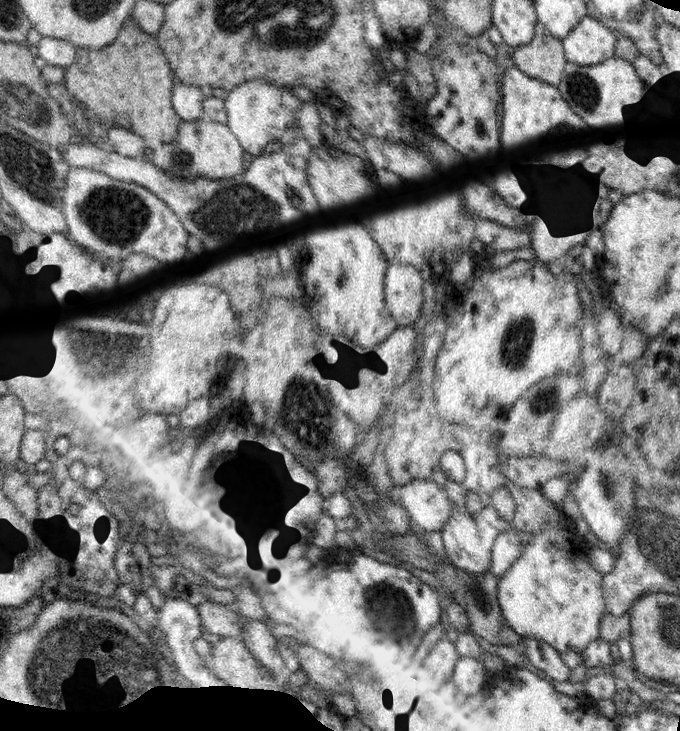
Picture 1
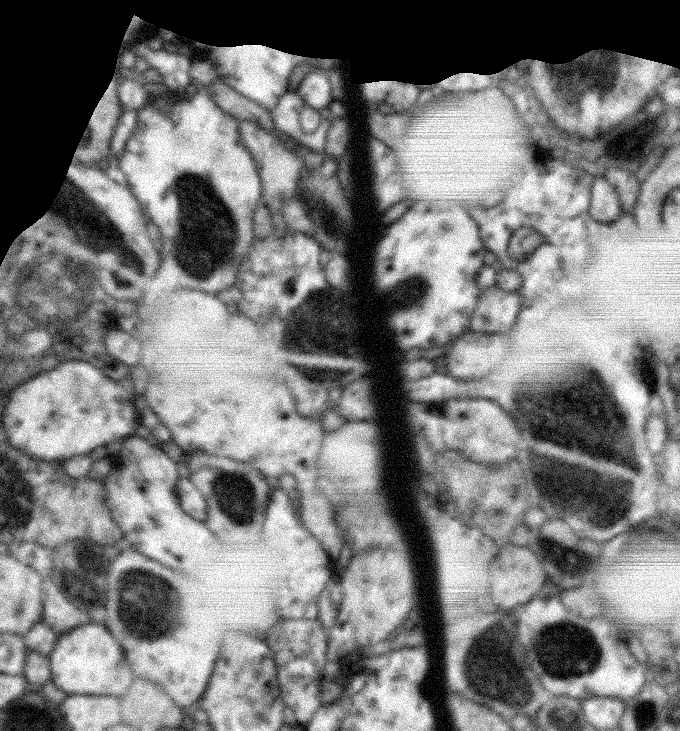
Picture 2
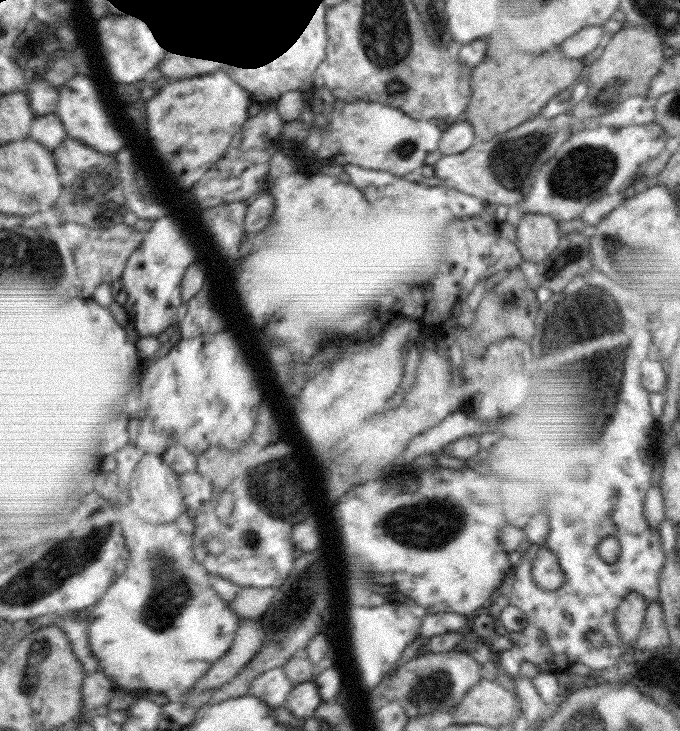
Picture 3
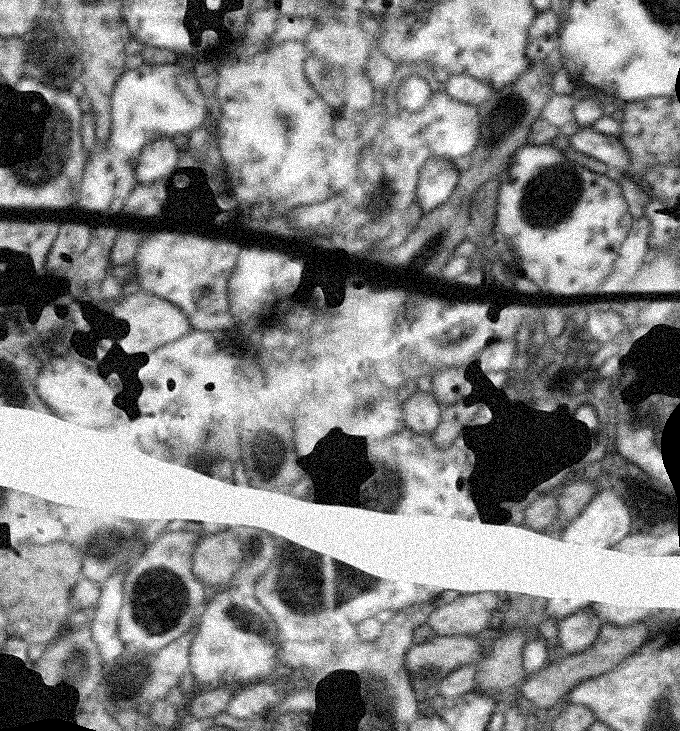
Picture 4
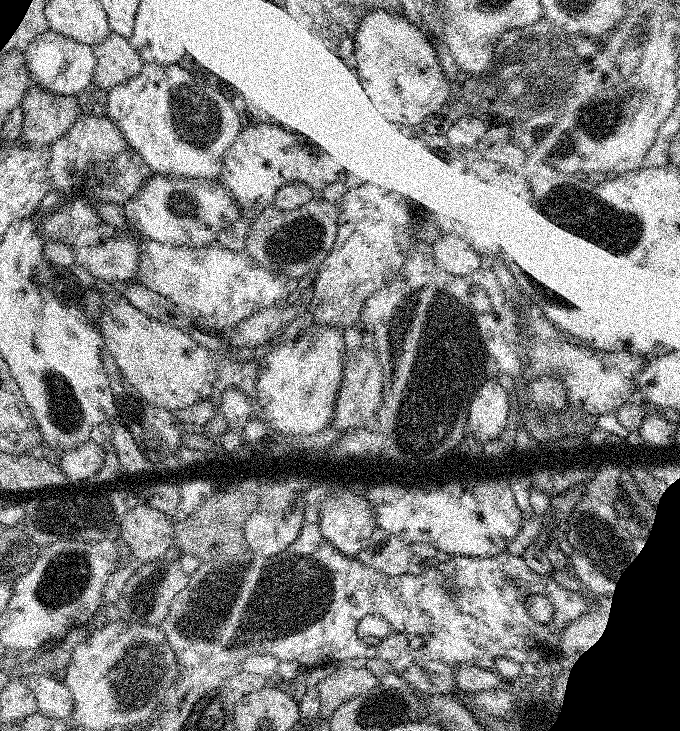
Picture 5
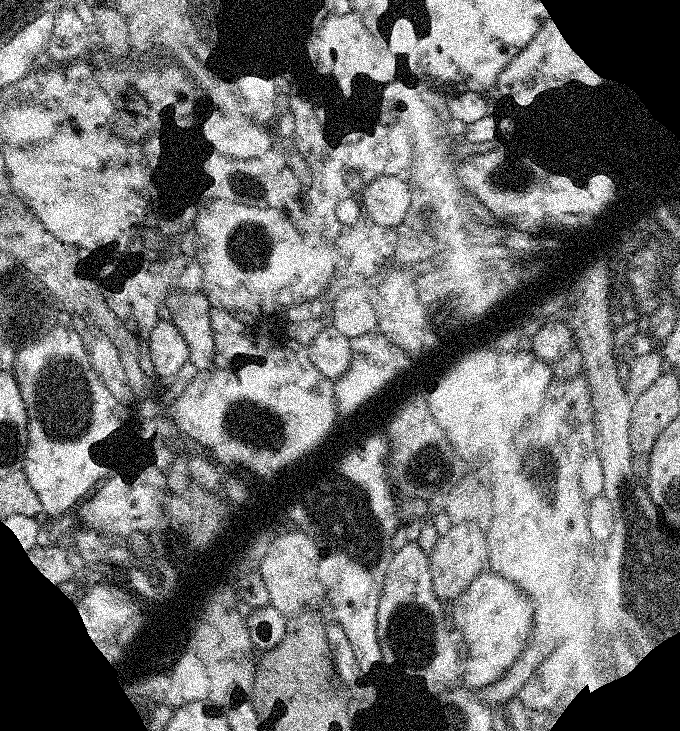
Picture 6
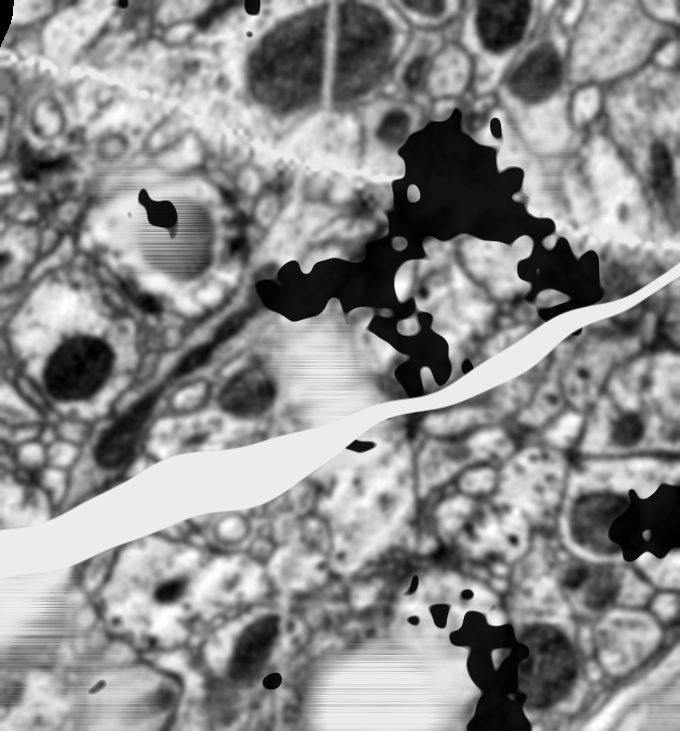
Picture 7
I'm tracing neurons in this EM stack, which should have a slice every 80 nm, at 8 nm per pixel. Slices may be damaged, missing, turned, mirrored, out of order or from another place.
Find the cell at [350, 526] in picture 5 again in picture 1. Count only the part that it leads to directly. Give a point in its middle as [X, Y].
[149, 434]

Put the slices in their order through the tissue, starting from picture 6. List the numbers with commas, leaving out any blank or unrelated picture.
6, 1, 4, 7, 3, 2, 5

